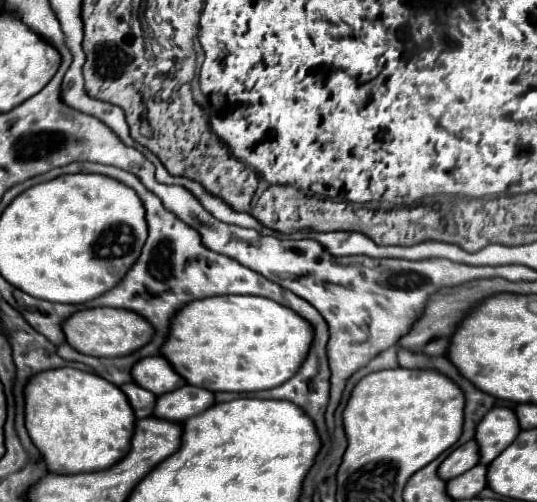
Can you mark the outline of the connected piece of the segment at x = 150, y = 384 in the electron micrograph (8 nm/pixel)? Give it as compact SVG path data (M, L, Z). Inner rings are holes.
M153 356L153 358L141 358L133 368L131 368L131 378L137 386L153 392L155 396L161 396L165 392L177 390L183 386L183 378L171 370L167 360L163 356Z

